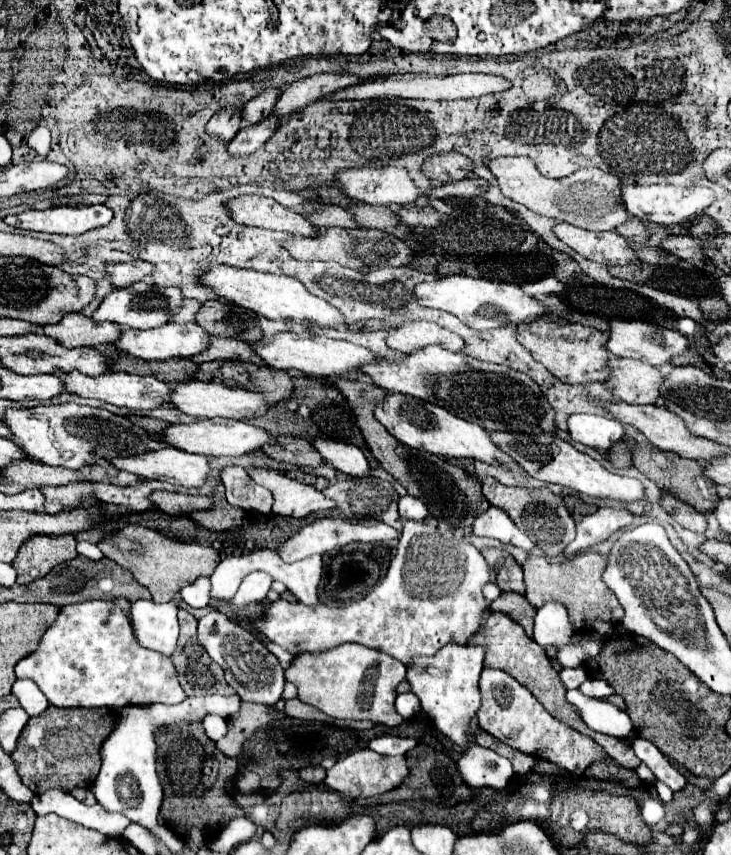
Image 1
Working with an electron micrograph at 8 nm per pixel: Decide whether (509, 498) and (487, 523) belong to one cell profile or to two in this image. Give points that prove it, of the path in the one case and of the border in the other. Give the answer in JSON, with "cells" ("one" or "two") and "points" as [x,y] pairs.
{"cells":"two","points":[[490,506],[498,507],[505,511],[511,518],[511,521],[521,531],[524,531],[533,543]]}

